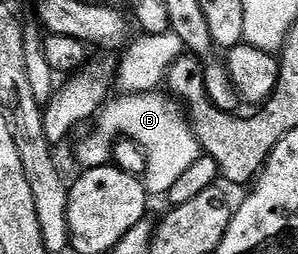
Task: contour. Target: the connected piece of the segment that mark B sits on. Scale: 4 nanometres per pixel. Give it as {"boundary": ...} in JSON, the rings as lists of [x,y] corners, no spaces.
{"boundary":[[[164,91],[118,97],[117,101],[109,100],[103,106],[105,131],[114,137],[113,139],[128,138],[140,146],[145,155],[142,180],[149,194],[170,192],[191,171],[192,164],[202,157],[200,141],[196,138],[196,132],[193,131],[192,123],[188,120],[181,102]]]}

